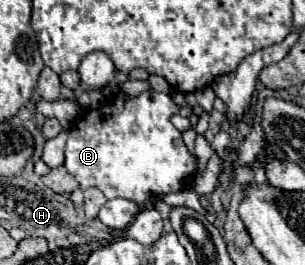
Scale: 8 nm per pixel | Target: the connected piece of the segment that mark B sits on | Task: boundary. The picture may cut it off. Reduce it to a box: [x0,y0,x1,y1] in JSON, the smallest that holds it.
[64,90,196,204]

